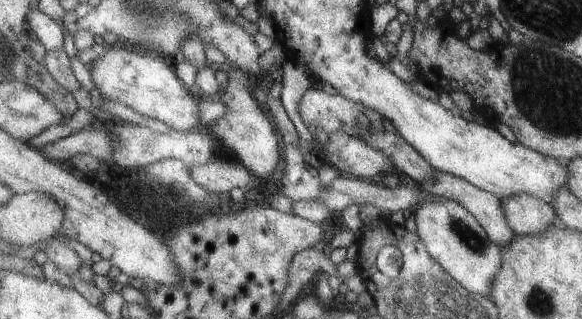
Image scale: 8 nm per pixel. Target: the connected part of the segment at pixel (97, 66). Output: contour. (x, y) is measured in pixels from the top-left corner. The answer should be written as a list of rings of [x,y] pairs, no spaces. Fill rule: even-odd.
[[[108,46],[103,57],[93,61],[89,69],[96,93],[124,103],[141,115],[160,119],[172,129],[182,132],[197,131],[200,127],[199,97],[193,95],[188,86],[177,77],[171,65],[167,65],[163,56],[145,55],[131,49],[118,49]]]

